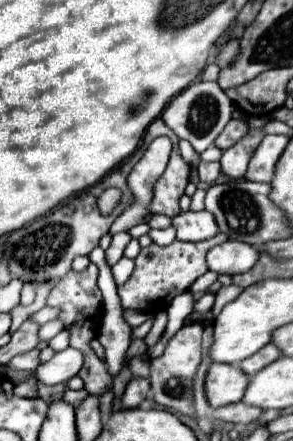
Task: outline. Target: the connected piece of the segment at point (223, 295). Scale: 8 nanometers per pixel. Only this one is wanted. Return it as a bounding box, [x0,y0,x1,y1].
[211,284,243,318]

